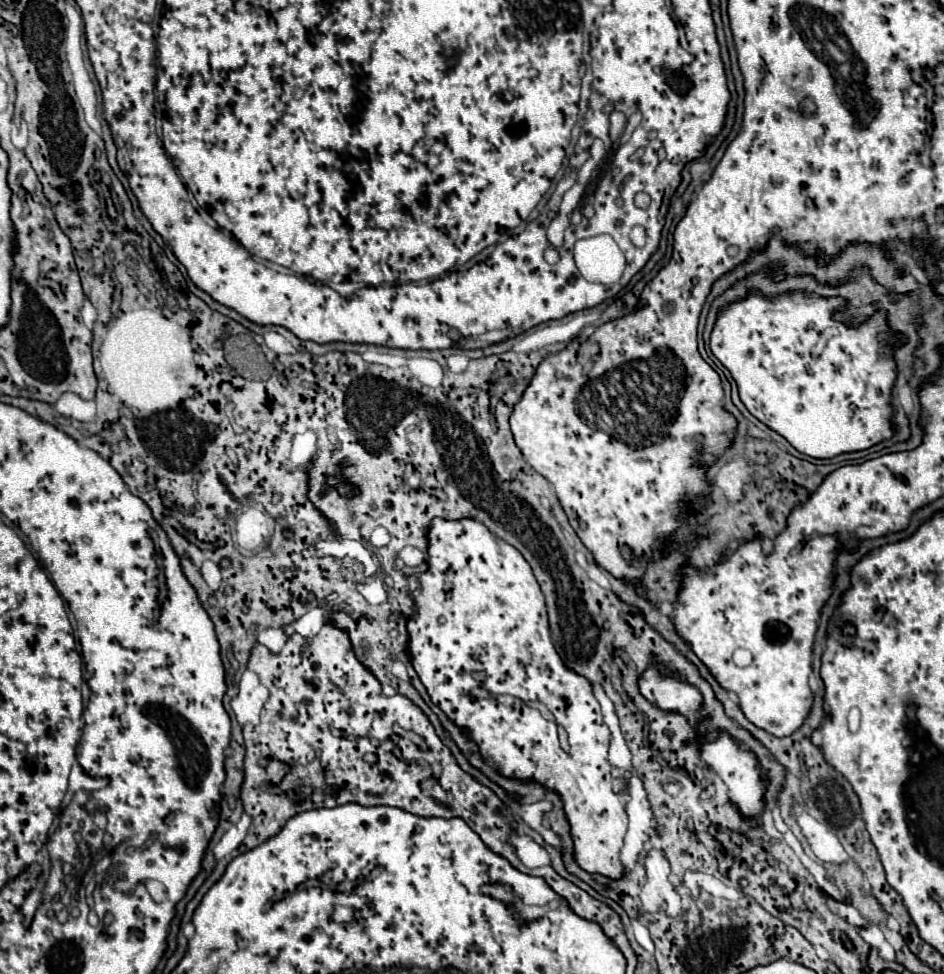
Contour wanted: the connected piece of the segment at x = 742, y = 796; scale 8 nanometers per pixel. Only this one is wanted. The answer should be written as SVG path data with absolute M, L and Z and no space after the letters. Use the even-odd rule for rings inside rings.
M722 734L714 742L702 742L702 760L726 782L730 800L740 806L740 812L744 816L756 816L756 814L762 812L762 808L764 808L762 794L764 794L766 782L760 776L758 760L756 760L754 754L740 748L740 744L736 740L732 740L728 734Z

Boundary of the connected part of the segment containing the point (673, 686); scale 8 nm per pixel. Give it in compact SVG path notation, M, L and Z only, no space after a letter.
M650 666L642 676L640 676L640 694L660 706L662 710L676 710L684 714L690 724L696 724L696 714L702 704L702 696L696 688L690 684L682 682L676 674L670 676L660 676L656 666Z

